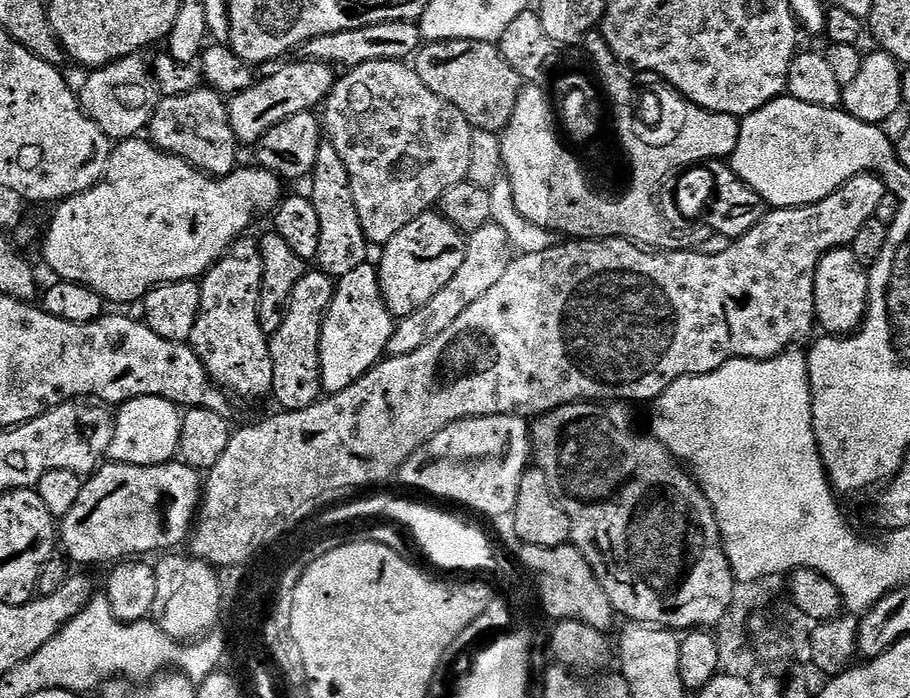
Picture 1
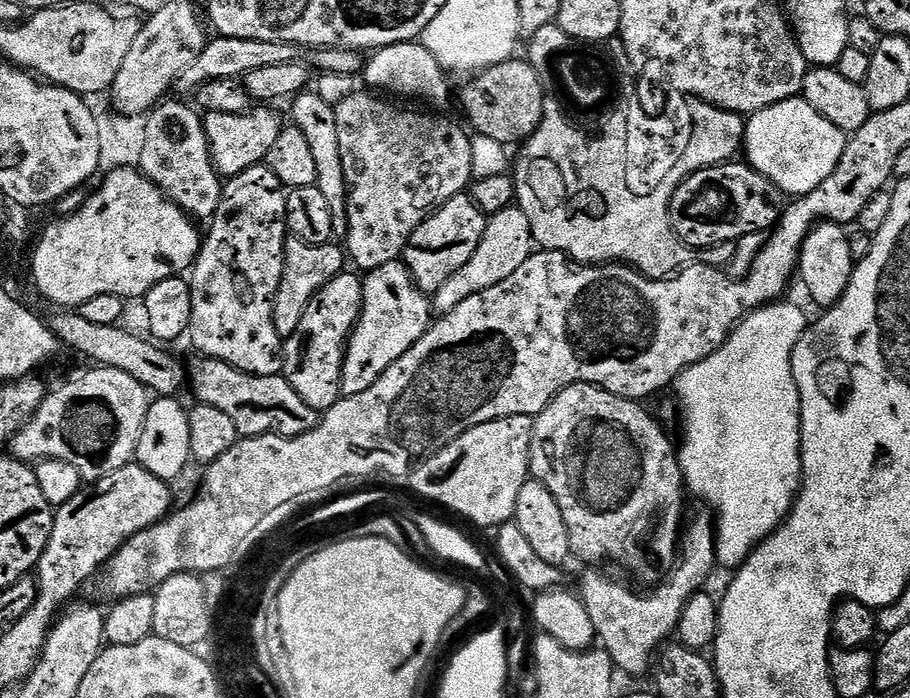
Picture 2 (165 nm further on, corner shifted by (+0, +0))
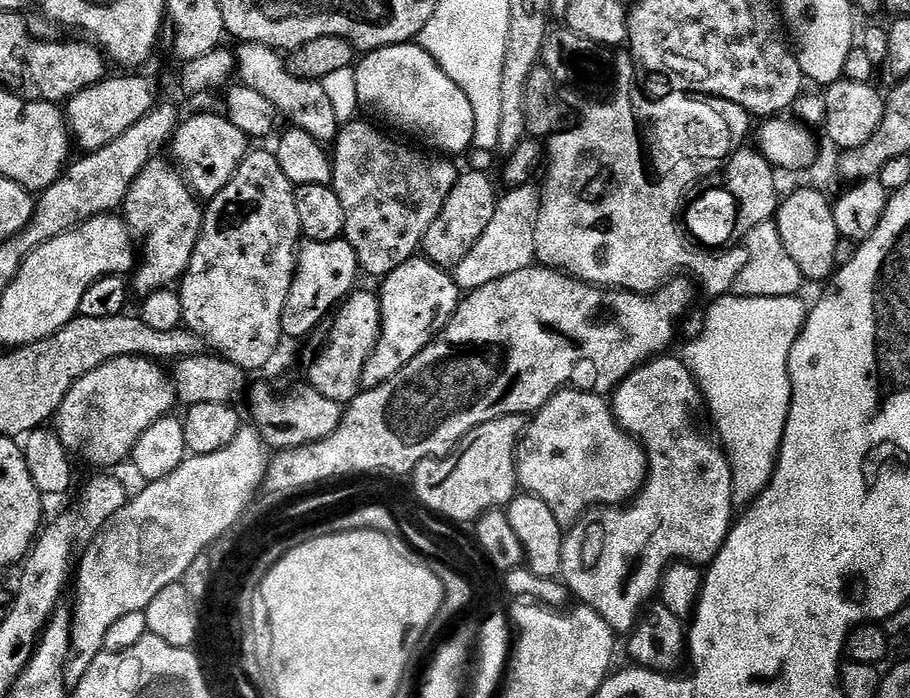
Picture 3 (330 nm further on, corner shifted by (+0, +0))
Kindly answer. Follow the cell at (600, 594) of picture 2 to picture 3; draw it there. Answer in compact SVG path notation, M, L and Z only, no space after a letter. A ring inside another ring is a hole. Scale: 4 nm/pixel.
M661 354L629 373L628 377L615 388L610 396L610 407L616 423L628 433L629 436L637 437L644 445L648 453L648 475L644 487L636 493L631 502L623 506L593 506L567 529L564 545L562 546L562 566L560 576L567 587L567 591L577 596L579 603L585 608L593 608L613 630L630 630L636 624L636 617L640 609L649 603L657 595L660 586L660 575L665 568L673 562L687 562L697 566L707 565L720 552L720 547L726 542L728 530L734 523L732 516L732 504L734 505L734 493L732 491L732 467L728 461L728 455L724 453L724 446L720 443L720 435L712 423L708 410L708 403L700 393L700 387L692 377L692 371L684 364L683 359L672 357L672 354Z

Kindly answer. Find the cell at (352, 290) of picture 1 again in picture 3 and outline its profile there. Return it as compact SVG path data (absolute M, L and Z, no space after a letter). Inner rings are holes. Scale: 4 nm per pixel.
M427 258L402 262L398 270L383 277L381 284L380 338L362 372L360 387L364 390L382 386L401 372L448 325L462 299L462 289L456 285L453 273L431 264Z

